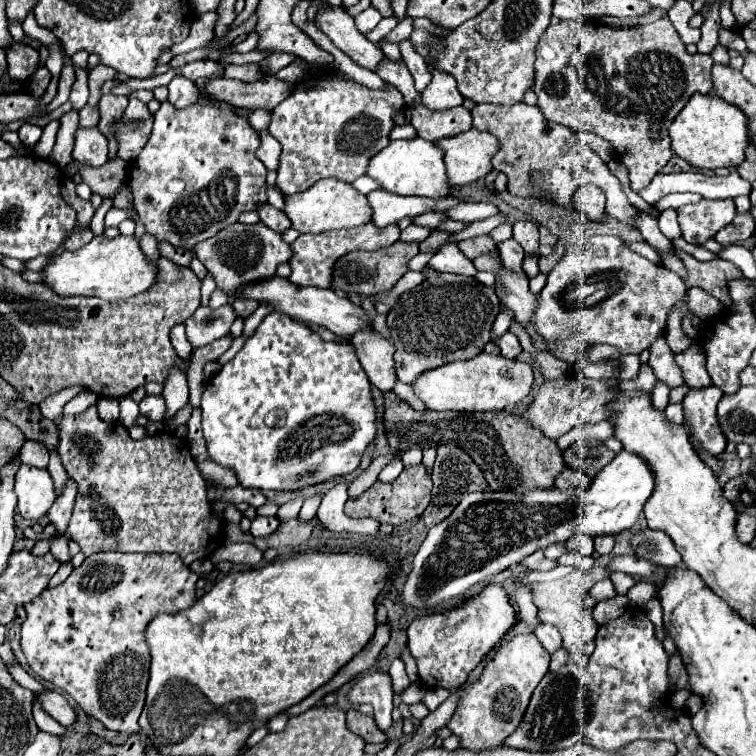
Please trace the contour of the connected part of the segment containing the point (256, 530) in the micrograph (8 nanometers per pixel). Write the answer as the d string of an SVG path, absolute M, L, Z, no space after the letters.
M258 516L254 522L252 522L252 528L250 528L250 534L252 536L270 536L278 530L280 522L276 516L268 518L268 516Z

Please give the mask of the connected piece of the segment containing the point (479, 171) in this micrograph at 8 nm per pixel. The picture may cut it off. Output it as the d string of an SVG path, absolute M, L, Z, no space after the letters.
M470 128L460 136L438 140L436 146L444 150L444 164L450 186L464 186L484 178L490 170L490 158L498 150L498 140L488 132Z

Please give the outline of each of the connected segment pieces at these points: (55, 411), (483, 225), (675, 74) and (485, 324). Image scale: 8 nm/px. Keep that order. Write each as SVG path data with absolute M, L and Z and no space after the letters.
M72 386L72 388L66 388L66 390L62 390L60 394L52 394L52 396L48 396L42 404L40 404L40 412L46 416L46 418L52 418L54 422L58 422L60 420L60 416L62 416L62 408L64 408L64 404L68 402L68 400L72 400L78 392L82 392L84 388L82 386Z
M496 214L496 216L490 216L490 218L486 218L486 220L472 222L472 226L466 228L464 232L456 234L454 240L458 242L458 240L468 240L468 238L476 238L476 236L482 236L482 234L490 234L492 228L496 228L496 226L500 226L500 224L506 224L506 222L508 222L508 218L506 218L504 214Z
M668 18L626 30L614 30L592 20L560 20L558 24L550 24L538 40L532 88L538 96L538 106L548 120L570 126L576 132L594 132L608 140L616 156L620 156L620 162L630 170L632 190L640 192L672 158L668 138L670 122L694 92L712 92L712 66L714 60L710 54L686 52L684 42Z
M426 266L422 274L424 282L416 290L404 292L388 312L388 326L396 348L396 374L398 380L406 384L424 370L478 356L486 342L490 342L492 322L500 310L494 288L480 284L472 276L436 272L430 266Z

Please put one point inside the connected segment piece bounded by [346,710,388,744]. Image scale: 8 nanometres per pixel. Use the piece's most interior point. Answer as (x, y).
(364, 726)

